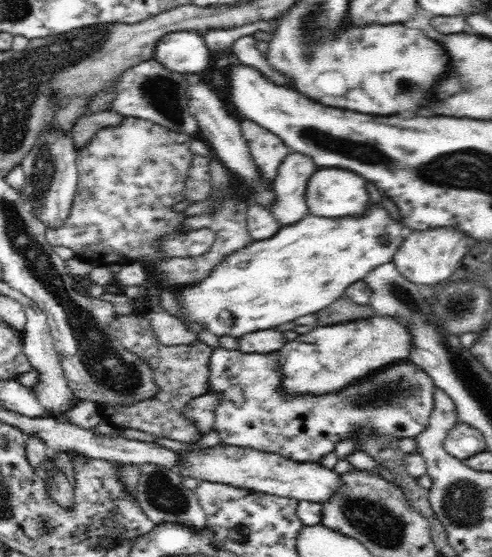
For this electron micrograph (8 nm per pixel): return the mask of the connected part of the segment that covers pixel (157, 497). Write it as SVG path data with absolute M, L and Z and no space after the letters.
M153 464L141 465L141 475L137 484L138 502L146 516L156 525L165 522L186 523L192 528L204 530L207 516L198 501L196 492L186 488L180 475L172 473L167 467Z

